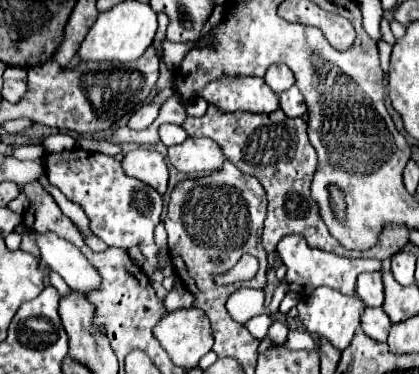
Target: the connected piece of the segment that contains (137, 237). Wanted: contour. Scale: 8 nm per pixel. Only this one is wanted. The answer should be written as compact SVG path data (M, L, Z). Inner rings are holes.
M73 148L63 152L45 152L43 164L49 184L57 186L71 202L81 204L91 220L93 234L107 242L107 246L119 246L125 250L137 246L145 256L147 276L153 276L157 270L161 270L163 276L177 274L171 260L167 260L167 266L159 266L159 256L153 242L153 230L159 224L163 210L161 196L141 180L125 176L123 166L115 156Z

